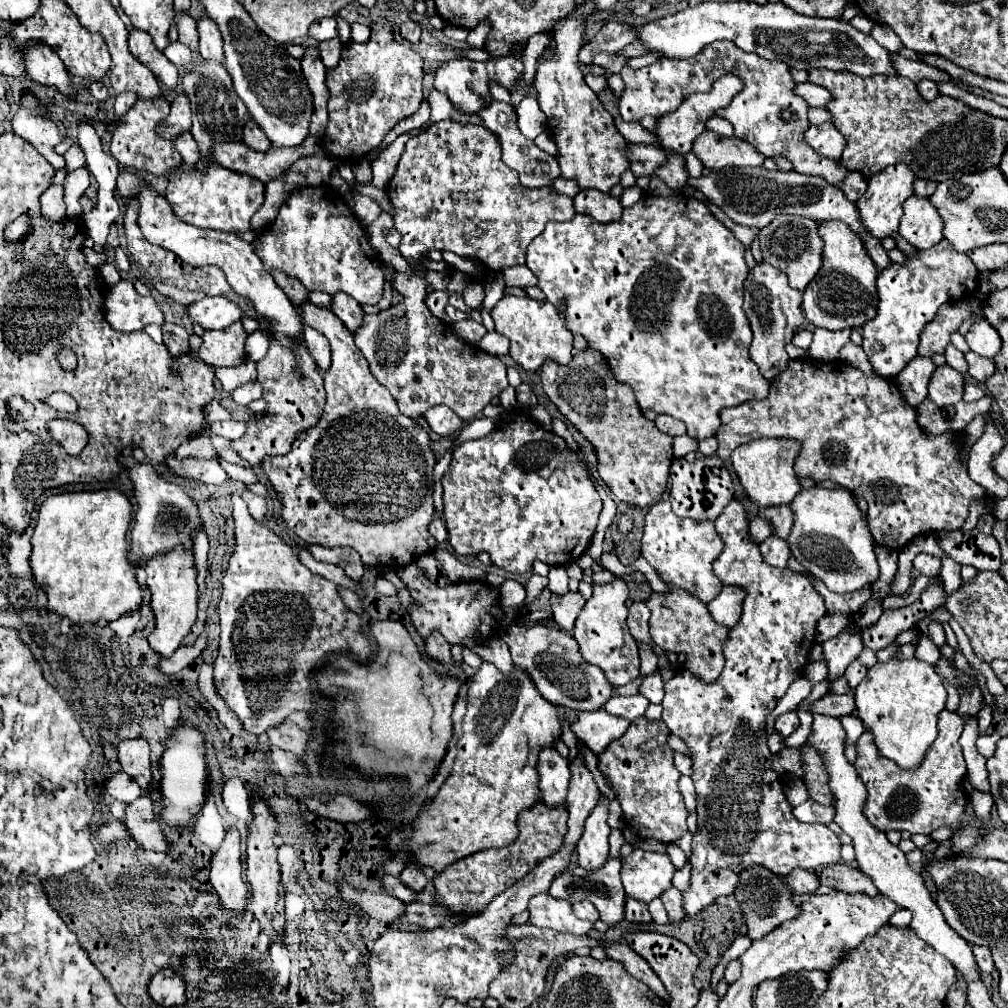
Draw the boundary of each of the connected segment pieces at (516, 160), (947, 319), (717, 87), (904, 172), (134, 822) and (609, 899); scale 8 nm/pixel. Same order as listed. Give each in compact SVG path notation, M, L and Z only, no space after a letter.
M488 102L486 106L482 106L478 110L478 116L482 118L484 126L498 134L498 140L502 144L502 160L504 164L508 164L512 170L518 172L520 176L520 184L526 188L542 188L548 186L548 182L552 182L552 178L560 176L560 168L554 156L550 156L548 152L540 150L530 138L526 138L520 128L518 128L518 116L514 112L514 108L506 102Z
M972 298L972 300L960 300L940 306L936 318L922 330L920 334L920 356L932 356L936 352L944 352L946 344L950 344L950 336L958 332L960 324L966 320L974 320L976 316L984 318L982 314L984 300Z
M732 74L722 76L720 80L714 82L714 88L712 88L710 92L692 94L690 98L686 98L686 100L680 104L680 108L678 108L676 112L666 114L664 118L658 118L658 126L656 126L656 132L654 132L654 134L660 138L660 142L662 142L662 146L664 146L666 150L676 152L676 154L688 154L690 148L692 148L694 138L704 132L706 120L712 118L712 116L716 116L716 110L726 108L726 106L732 102L732 98L734 98L738 92L742 92L742 88L744 88L744 80L742 80L742 78L732 76Z
M904 162L888 166L868 180L868 190L856 202L856 206L860 210L860 218L864 218L864 226L868 226L868 230L872 230L872 234L876 238L892 236L898 230L900 218L902 218L902 212L904 212L902 204L904 204L906 198L910 198L914 194L914 188L912 188L914 180L916 180L916 174Z
M142 796L136 802L128 804L124 824L128 826L132 838L144 850L168 852L172 848L172 844L168 844L160 824L156 822L156 816L152 812L152 798L150 796Z
M608 858L606 864L598 870L586 870L586 868L570 868L570 870L564 870L562 874L558 874L554 880L552 880L552 886L550 886L550 894L558 900L568 900L568 902L582 902L582 900L588 900L596 906L596 910L600 914L614 914L614 924L620 922L624 918L624 900L626 900L626 892L624 892L624 886L620 882L620 860L618 858Z

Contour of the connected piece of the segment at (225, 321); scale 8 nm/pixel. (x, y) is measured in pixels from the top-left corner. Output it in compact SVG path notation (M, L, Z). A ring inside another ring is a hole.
M208 296L208 298L188 306L188 314L190 314L192 322L198 322L208 330L226 328L232 322L242 320L242 316L244 316L242 308L224 296Z

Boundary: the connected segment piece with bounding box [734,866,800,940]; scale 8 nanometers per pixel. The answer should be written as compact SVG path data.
M754 866L752 870L744 870L744 874L740 874L740 886L734 896L748 922L748 936L752 940L762 938L764 934L780 926L784 920L790 920L800 912L798 906L792 902L792 894L784 894L784 884L780 882L780 876L768 874L768 870L760 870Z

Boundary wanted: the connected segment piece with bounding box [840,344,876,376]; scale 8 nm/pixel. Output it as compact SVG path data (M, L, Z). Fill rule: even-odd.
M846 344L842 350L840 350L840 360L848 362L850 366L856 366L860 368L864 374L868 376L876 376L876 370L872 370L872 364L866 356L866 352L860 348L860 346L854 346L854 344Z

